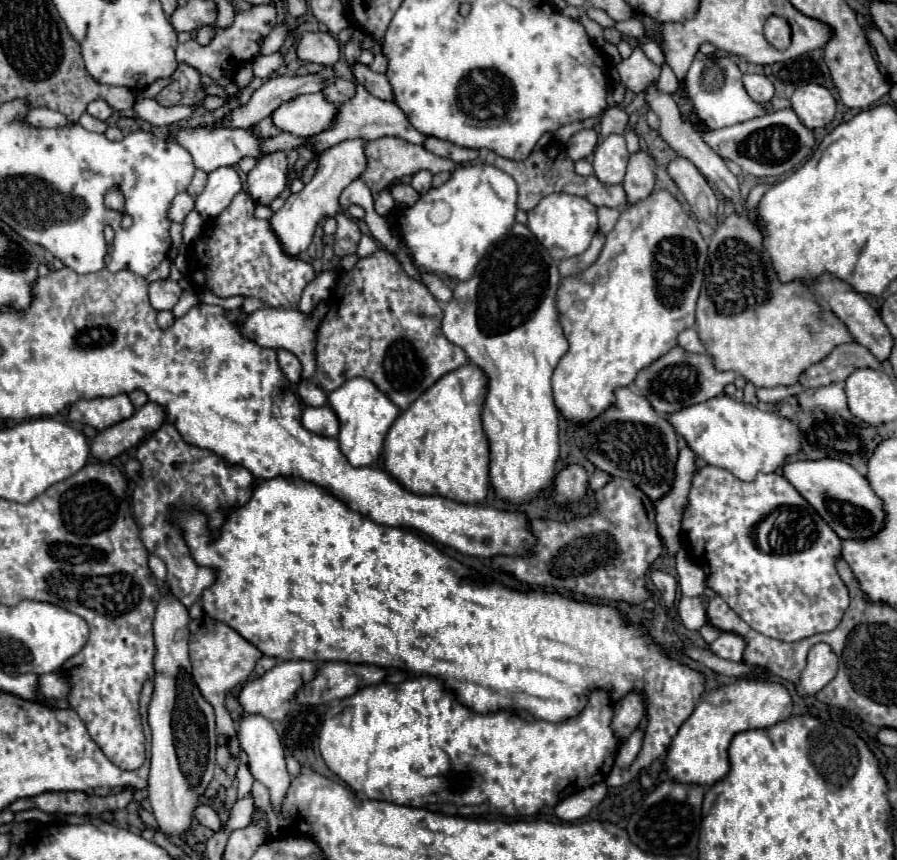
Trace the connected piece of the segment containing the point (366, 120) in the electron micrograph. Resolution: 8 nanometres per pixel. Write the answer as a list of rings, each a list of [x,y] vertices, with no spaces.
[[[357,85],[357,91],[355,95],[341,103],[339,105],[339,111],[337,111],[337,117],[333,119],[333,125],[329,129],[325,129],[325,133],[317,133],[317,137],[309,137],[305,147],[309,151],[315,151],[315,153],[323,153],[327,151],[329,147],[341,143],[341,141],[349,141],[349,139],[365,139],[365,141],[373,141],[373,139],[379,139],[379,137],[387,137],[387,135],[393,135],[393,137],[399,137],[399,139],[405,139],[409,143],[415,143],[415,145],[421,145],[425,141],[425,135],[421,135],[405,117],[405,113],[393,103],[393,101],[383,101],[375,95],[371,95],[363,85]]]

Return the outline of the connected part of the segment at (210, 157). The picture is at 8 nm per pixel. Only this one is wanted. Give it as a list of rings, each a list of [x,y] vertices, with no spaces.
[[[177,129],[177,131],[171,131],[175,141],[185,147],[193,161],[195,161],[195,167],[211,173],[219,167],[227,167],[227,165],[237,165],[243,157],[259,157],[261,155],[261,145],[265,143],[265,139],[253,135],[251,131],[247,129]]]

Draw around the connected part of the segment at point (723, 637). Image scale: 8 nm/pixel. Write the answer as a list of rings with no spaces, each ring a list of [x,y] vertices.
[[[721,633],[717,641],[713,641],[709,645],[709,649],[723,657],[723,659],[731,659],[731,661],[743,661],[743,653],[745,653],[745,641],[741,637],[737,637],[735,633]]]

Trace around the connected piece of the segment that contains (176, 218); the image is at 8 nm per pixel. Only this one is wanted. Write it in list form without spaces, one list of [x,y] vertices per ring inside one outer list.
[[[179,193],[173,201],[171,201],[171,207],[169,207],[169,221],[175,223],[183,223],[185,215],[195,207],[195,199],[189,197],[189,193]]]

